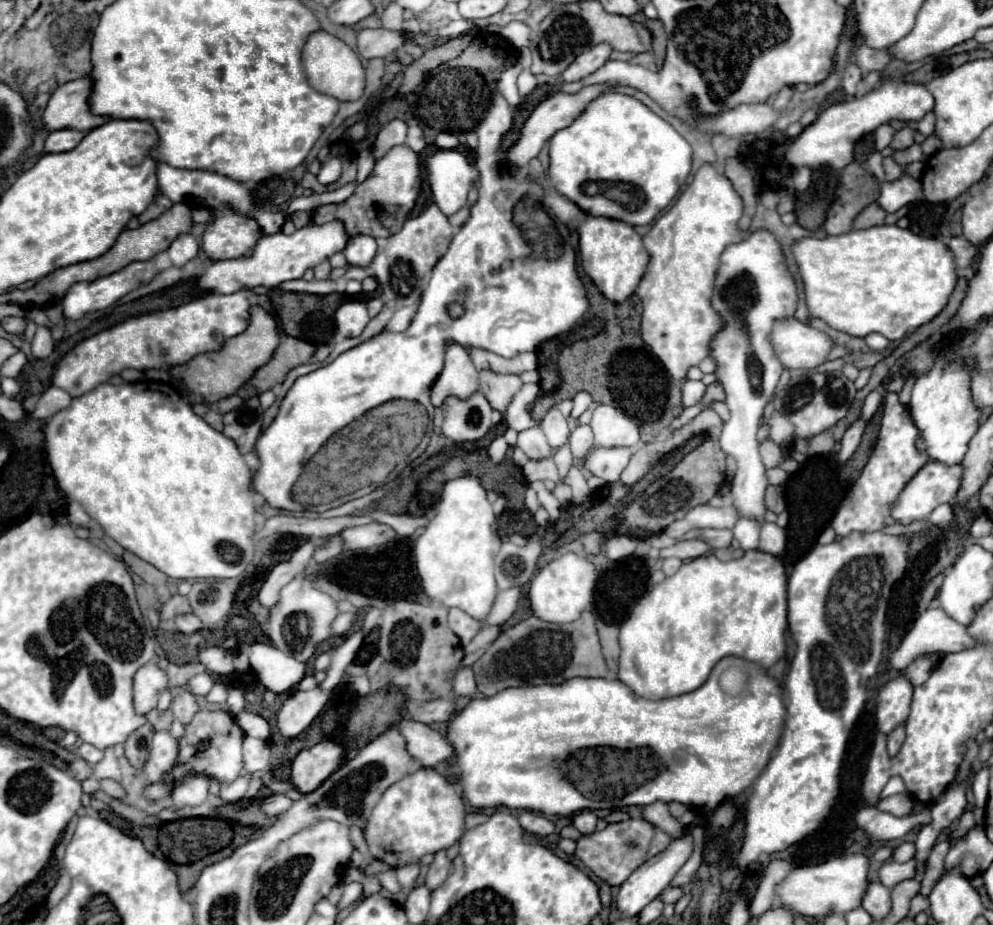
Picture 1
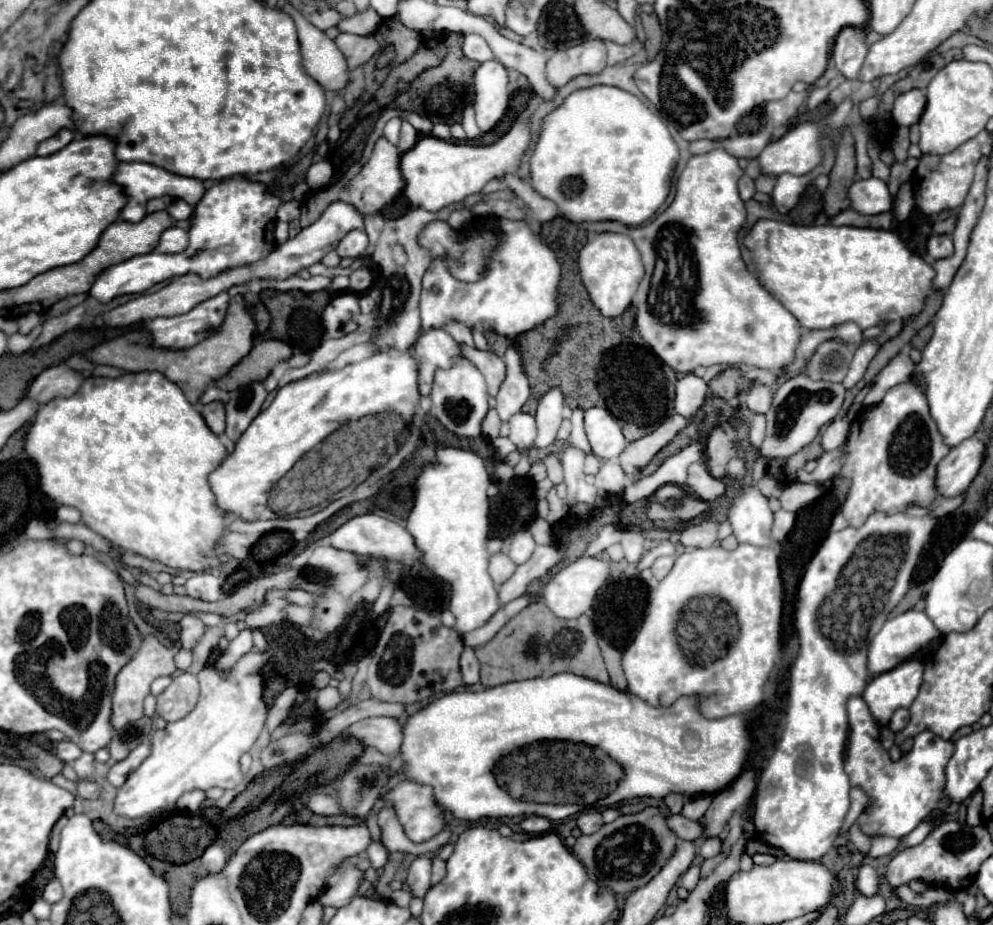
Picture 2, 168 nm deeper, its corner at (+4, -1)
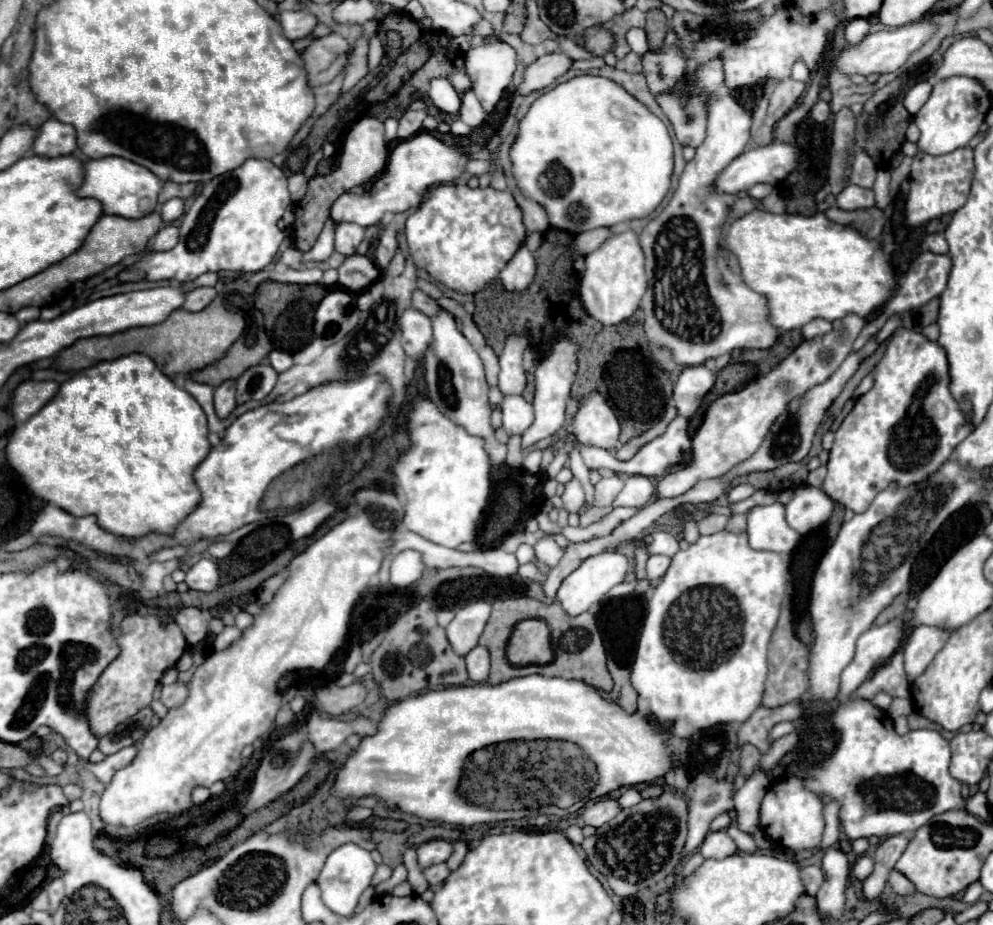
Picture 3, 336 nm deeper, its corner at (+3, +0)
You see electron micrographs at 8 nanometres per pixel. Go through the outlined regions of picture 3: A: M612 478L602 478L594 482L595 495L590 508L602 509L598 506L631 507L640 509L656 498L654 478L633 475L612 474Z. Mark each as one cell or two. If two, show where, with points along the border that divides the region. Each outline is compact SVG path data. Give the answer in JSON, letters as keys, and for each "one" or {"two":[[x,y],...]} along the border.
{"A":{"two":[[625,476],[624,483],[609,505],[610,507]]}}

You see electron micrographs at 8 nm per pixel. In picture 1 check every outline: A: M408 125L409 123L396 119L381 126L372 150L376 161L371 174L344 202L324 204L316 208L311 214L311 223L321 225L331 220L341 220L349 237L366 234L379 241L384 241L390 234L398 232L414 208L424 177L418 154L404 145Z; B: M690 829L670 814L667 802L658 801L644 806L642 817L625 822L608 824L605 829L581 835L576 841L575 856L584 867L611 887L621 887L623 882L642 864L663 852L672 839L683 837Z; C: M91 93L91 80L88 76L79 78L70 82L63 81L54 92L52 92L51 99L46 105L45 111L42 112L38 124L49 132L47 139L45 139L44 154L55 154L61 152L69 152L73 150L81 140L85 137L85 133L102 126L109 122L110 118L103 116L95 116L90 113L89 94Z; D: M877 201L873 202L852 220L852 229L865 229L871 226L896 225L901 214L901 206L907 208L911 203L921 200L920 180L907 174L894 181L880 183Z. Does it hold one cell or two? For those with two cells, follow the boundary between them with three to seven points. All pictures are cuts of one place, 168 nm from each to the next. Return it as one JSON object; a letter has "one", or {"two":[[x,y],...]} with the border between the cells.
{"A":{"two":[[403,145],[394,144],[380,158],[376,159]]},"B":{"two":[[642,817],[662,829],[671,839]]},"C":{"two":[[49,133],[65,127],[78,129],[84,133]]},"D":{"two":[[875,203],[885,211],[898,213]]}}

